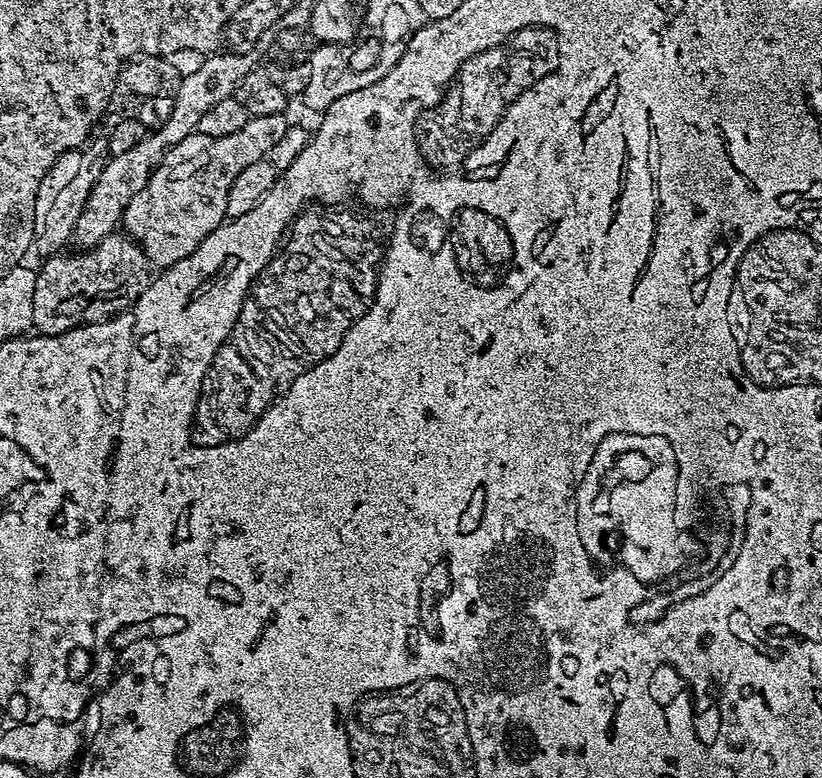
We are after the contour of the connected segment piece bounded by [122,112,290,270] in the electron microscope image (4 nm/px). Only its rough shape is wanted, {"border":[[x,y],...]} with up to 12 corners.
{"border":[[285,113],[164,153],[122,228],[163,270],[225,223]]}

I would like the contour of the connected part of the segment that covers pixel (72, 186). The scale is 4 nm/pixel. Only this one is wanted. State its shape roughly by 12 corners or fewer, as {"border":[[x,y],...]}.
{"border":[[63,152],[34,194],[34,252],[69,247],[102,167]]}

